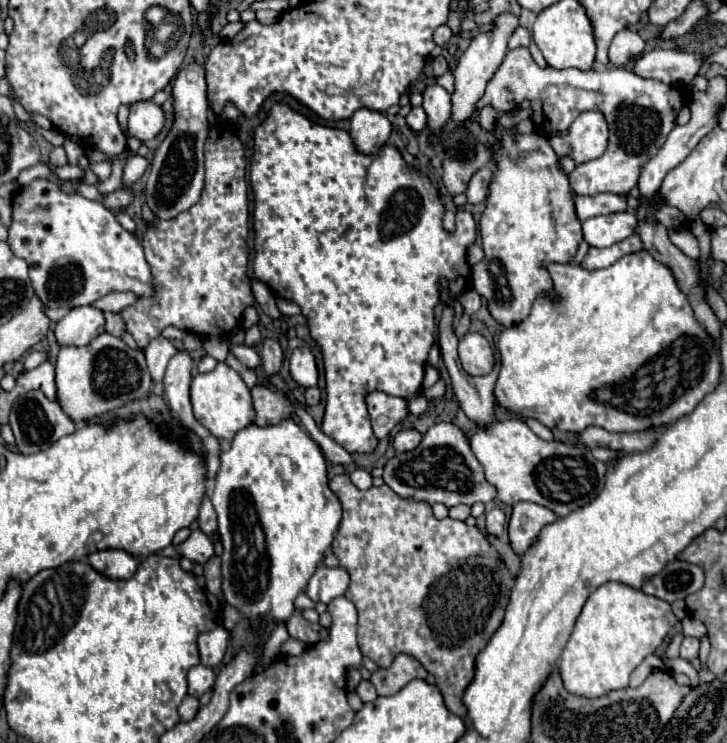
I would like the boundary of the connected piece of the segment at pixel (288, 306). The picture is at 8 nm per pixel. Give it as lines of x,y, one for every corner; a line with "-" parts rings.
277,299
277,307
282,315
285,316
294,316
301,313
301,309
297,303
293,303
293,301
283,301
283,299

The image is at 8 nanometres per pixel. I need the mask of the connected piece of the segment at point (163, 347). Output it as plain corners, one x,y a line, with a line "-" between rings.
155,337
147,347
145,347
145,359
151,371
153,381
161,381
165,375
165,367
169,363
169,359
177,353
177,349
173,347
173,343
165,337

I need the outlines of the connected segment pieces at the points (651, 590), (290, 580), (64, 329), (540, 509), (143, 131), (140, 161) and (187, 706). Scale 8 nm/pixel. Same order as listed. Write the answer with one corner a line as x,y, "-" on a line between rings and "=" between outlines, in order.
671,561
659,575
647,579
641,587
643,593
655,595
667,603
685,599
703,587
703,569
687,561
=
285,419
271,427
251,425
235,435
227,453
221,453
221,467
215,477
211,501
217,511
223,543
221,591
225,601
249,623
261,617
287,623
295,613
295,599
307,591
307,583
323,563
325,551
331,547
341,523
343,509
337,495
329,489
323,451
293,419
=
75,307
61,321
57,321
55,339
61,347
63,345
83,347
105,331
103,325
105,325
103,311
95,307
=
517,503
513,505
513,513
509,519
509,539
511,547
517,555
529,551
541,533
541,529
549,523
555,523
559,517
543,505
537,503
=
139,101
131,105
129,113
129,135
149,141
165,127
165,111
153,101
=
139,155
129,157
127,163
125,163
125,167
123,167
121,185
123,185
123,187
127,187
127,185
135,185
135,183
143,177
147,165
149,165
149,161
147,161
145,157
139,157
=
187,699
179,705
179,715
181,715
181,721
191,721
195,715
197,715
197,709
199,709
199,703
187,703

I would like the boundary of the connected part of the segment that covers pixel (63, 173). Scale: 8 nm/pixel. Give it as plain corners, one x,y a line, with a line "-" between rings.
63,165
63,167
57,167
57,177
65,179
65,181
81,181
83,179
83,169
73,167
73,165

